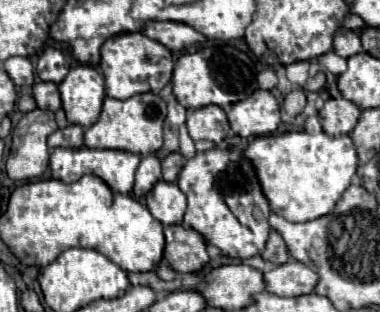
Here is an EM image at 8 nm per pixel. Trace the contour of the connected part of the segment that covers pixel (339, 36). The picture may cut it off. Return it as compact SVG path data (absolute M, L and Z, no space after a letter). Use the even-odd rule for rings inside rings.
M338 28L334 34L334 42L332 42L332 50L342 56L342 58L350 58L354 54L362 52L362 42L358 38L358 34L354 34L348 28Z

